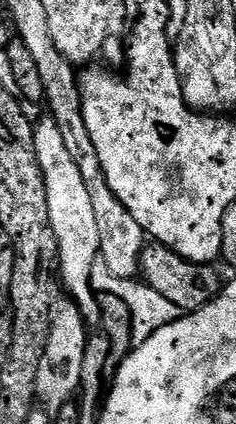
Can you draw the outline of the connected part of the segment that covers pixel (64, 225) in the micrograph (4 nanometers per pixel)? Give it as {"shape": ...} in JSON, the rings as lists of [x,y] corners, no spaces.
{"shape":[[[46,118],[34,124],[34,145],[36,160],[40,162],[40,172],[44,174],[44,186],[48,194],[48,214],[58,243],[57,267],[60,269],[60,280],[62,272],[62,280],[66,283],[65,291],[69,299],[78,303],[78,309],[82,312],[87,325],[97,325],[100,320],[98,296],[90,284],[90,279],[93,266],[100,259],[98,255],[100,230],[96,227],[96,214],[92,211],[92,197],[88,195],[88,186],[84,186],[80,166],[76,166],[68,146],[64,146],[60,126],[53,118]]]}

